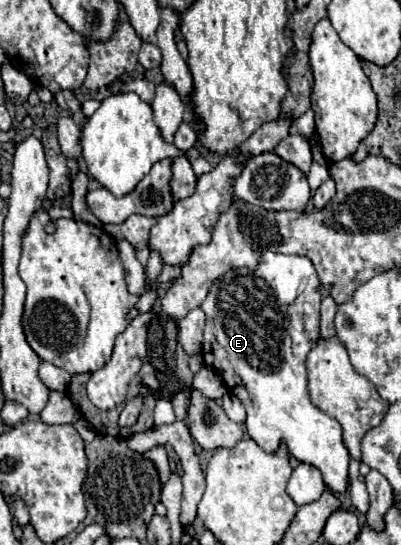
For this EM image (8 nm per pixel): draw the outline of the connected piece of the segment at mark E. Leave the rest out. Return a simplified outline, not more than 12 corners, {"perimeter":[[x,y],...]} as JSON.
{"perimeter":[[266,251],[202,303],[214,369],[264,449],[348,487],[342,427],[308,397],[320,279]]}

